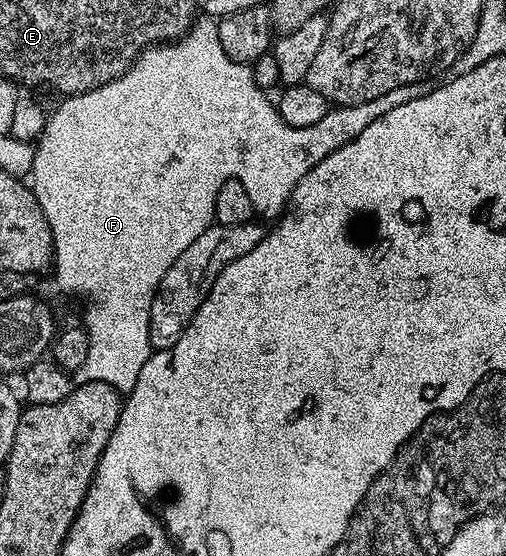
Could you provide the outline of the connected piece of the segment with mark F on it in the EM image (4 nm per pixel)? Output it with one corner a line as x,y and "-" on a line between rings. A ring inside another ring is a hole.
201,16
194,21
188,32
168,44
150,46
138,53
137,61
130,66
129,71
91,92
68,95
57,106
54,114
50,113
45,119
45,127
42,128
40,137
36,139
34,152
34,164
31,173
31,189
40,204
40,217
49,228
49,237
53,243
52,261
57,268
57,282
69,294
82,298
86,302
85,319
83,325
87,336
91,340
91,348
87,351
87,360
83,360
83,368
75,371
75,378
78,383
102,382
111,384
111,388
128,392
135,388
139,380
139,372
143,372
143,364
147,364
151,353
149,345
149,313
151,312
151,300
155,300
157,285
163,280
167,268
179,260
179,252
191,248
195,240
209,226
214,225
213,209
215,208
215,196
219,188
228,178
237,178
247,188
247,196
251,196
251,204
254,211
262,219
276,219
284,211
289,203
289,197
293,190
331,152
343,148
367,124
375,124
379,116
391,112
391,108
399,108
399,104
407,104
407,100
418,98
423,93
420,85
404,86
403,88
391,88
391,92
383,92
383,96
375,96
375,100
367,100
363,104
354,106
339,106
326,109
323,120
319,124
311,124
303,128
295,128
281,119
277,113
277,107
267,99
266,91
261,90
255,84
252,69
244,62
231,60
223,52
223,44
219,44
219,32
217,31
218,19
213,16

